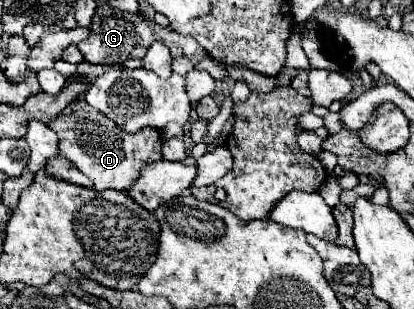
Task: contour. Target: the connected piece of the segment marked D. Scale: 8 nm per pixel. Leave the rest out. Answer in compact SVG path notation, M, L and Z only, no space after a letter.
M77 99L69 103L61 115L57 115L49 127L59 135L59 155L77 165L77 169L87 175L97 191L117 189L127 191L131 183L137 179L139 169L147 163L159 161L161 157L161 133L157 129L141 129L135 135L129 135L113 121L109 121L103 113L97 113L91 105Z

